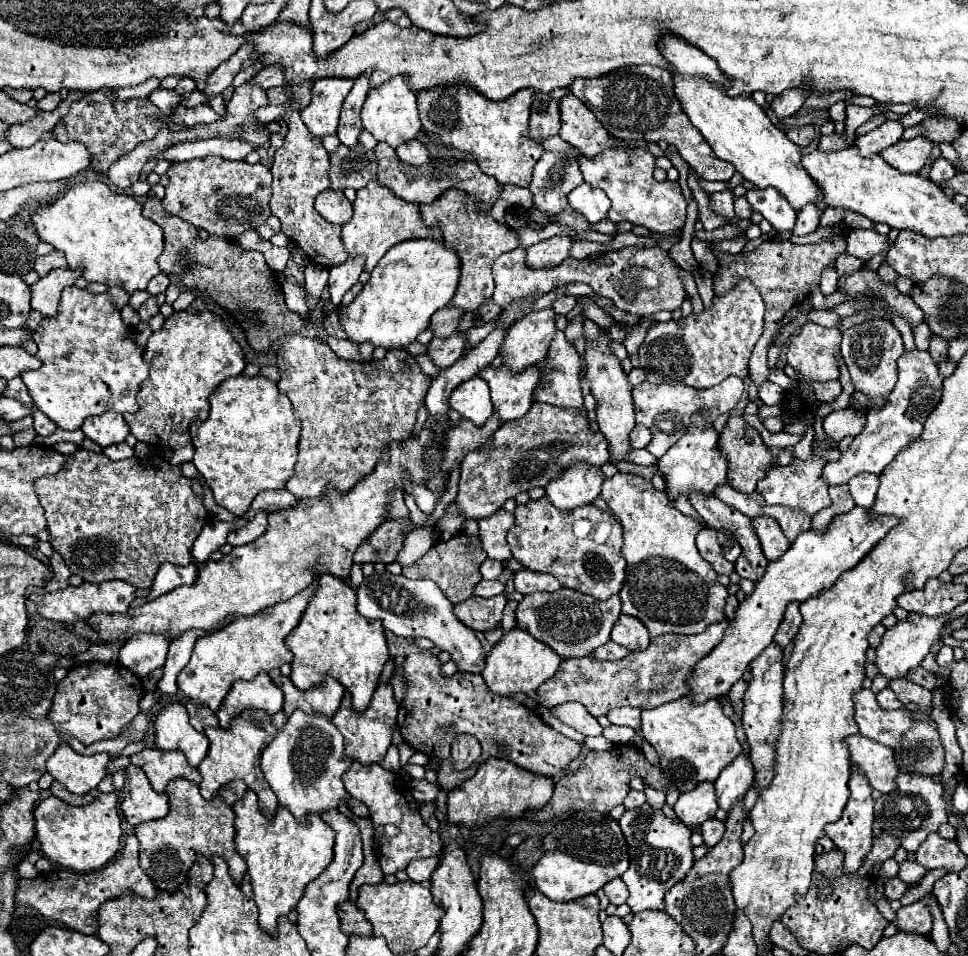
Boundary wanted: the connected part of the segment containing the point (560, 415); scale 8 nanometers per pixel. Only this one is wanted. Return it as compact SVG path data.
M533 403L527 415L501 425L483 449L471 451L463 459L457 507L467 519L483 519L501 509L503 503L517 493L529 491L537 485L545 487L573 463L587 461L589 465L601 467L607 459L607 439L589 429L585 409L569 411L547 403Z

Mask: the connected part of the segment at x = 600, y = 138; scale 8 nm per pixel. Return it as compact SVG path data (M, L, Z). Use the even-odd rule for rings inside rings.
M565 95L559 103L561 109L561 139L565 139L569 145L577 147L585 157L593 157L597 153L601 153L605 147L621 147L621 149L629 149L625 147L621 141L613 139L605 127L601 127L601 123L597 123L597 119L593 119L593 113L575 97L575 95Z

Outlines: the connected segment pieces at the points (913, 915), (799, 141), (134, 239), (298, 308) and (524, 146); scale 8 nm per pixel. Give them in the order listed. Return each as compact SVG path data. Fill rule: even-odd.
M919 899L913 905L901 907L897 911L897 921L895 925L901 931L911 931L911 933L921 933L929 935L933 929L933 915L929 911L929 899Z
M815 125L797 127L797 129L789 131L787 137L789 137L795 145L799 145L799 147L811 147L813 143L817 143L817 131L815 131Z
M79 181L71 189L67 189L65 195L49 203L47 207L37 209L31 213L31 221L35 225L35 231L41 241L51 243L57 251L63 251L67 257L67 263L71 269L81 267L83 277L87 281L105 283L109 287L119 285L127 293L133 293L137 289L145 289L149 279L159 273L157 257L163 251L163 231L153 221L145 219L141 215L141 205L131 195L119 195L113 193L109 185L103 181Z
M285 282L281 287L288 309L301 315L302 317L311 318L311 313L306 304L303 292L303 285L299 285L299 283L292 284Z
M465 83L437 85L417 91L415 95L423 131L439 135L445 145L451 145L463 153L473 153L481 171L495 177L501 185L513 183L519 187L529 187L531 171L543 153L541 145L527 139L533 89L521 89L503 101L491 101Z

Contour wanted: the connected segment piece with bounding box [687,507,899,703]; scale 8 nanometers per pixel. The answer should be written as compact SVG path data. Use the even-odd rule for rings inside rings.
M855 507L849 513L837 515L825 533L817 533L813 529L803 531L787 553L769 563L765 575L755 583L755 591L737 607L721 643L697 663L695 671L687 679L691 689L689 697L695 703L703 703L703 699L727 695L733 683L743 677L749 663L773 641L785 607L791 601L803 603L805 599L817 595L817 591L831 587L841 573L853 569L897 523L897 517L879 515L877 519L871 519L869 509Z

